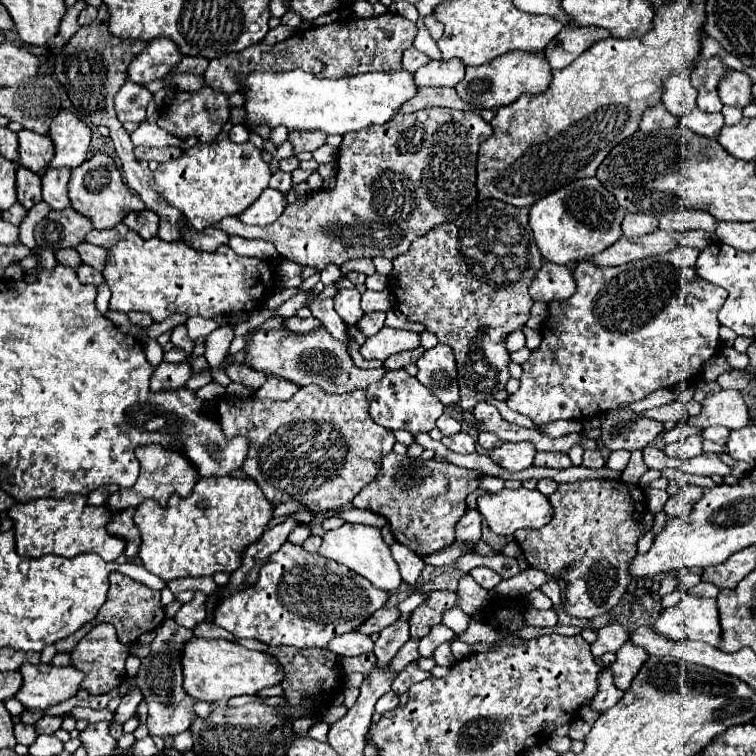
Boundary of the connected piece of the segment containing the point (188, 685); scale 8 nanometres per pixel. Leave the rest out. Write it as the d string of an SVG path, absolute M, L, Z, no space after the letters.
M191 639L183 647L183 689L189 697L199 701L223 701L237 695L253 695L259 689L279 685L283 679L281 667L261 651L249 651L225 639Z

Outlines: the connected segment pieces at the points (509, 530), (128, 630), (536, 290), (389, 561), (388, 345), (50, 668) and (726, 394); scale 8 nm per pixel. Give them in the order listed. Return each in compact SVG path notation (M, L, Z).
M525 487L503 489L503 491L493 493L493 495L483 495L477 499L477 505L479 505L477 509L485 517L489 529L493 533L505 535L505 537L511 537L517 529L541 529L553 517L553 507L551 507L549 499L543 493L539 493L537 489L529 491Z
M113 571L113 573L109 575L107 601L103 603L99 615L97 615L91 623L87 623L87 627L81 627L79 631L75 631L75 635L71 635L69 639L61 639L61 643L57 643L55 649L57 649L57 653L71 653L73 647L75 647L93 627L97 627L97 625L101 625L101 623L111 623L111 625L117 629L119 643L123 643L125 647L129 647L129 645L135 643L143 633L155 631L163 621L165 621L165 613L163 613L163 607L161 607L161 603L159 603L159 591L153 591L153 589L149 589L147 585L133 581L131 577L121 575L119 571Z
M543 263L543 267L537 271L535 279L531 281L529 295L533 301L553 301L553 299L567 299L575 293L575 279L571 275L569 267L555 265L555 263Z
M343 525L331 531L323 533L323 543L319 547L319 555L333 559L341 565L347 565L351 571L363 575L369 579L375 587L385 589L385 591L395 591L401 585L401 575L395 559L391 557L389 545L383 541L379 527L365 527L365 525Z
M383 327L375 337L369 337L365 341L365 345L361 347L361 355L367 361L371 361L371 359L385 361L387 357L391 357L395 353L417 349L419 345L421 345L419 333L413 333L413 331L407 331L407 329Z
M23 665L23 687L15 695L27 709L47 711L77 695L81 689L83 673L75 667L55 667L55 665Z
M721 389L717 393L707 393L701 403L701 413L691 417L689 423L701 429L711 425L723 425L727 429L741 429L749 423L747 405L737 389Z

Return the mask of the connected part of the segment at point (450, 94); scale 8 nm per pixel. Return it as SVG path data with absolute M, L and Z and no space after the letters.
M423 87L411 101L401 107L401 113L413 113L427 107L463 109L463 99L451 87Z

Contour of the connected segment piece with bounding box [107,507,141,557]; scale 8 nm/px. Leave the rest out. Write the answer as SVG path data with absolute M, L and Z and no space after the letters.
M125 509L125 511L119 511L117 515L111 517L111 523L107 527L107 531L115 537L121 537L125 541L125 555L127 557L135 557L137 551L139 551L139 545L141 545L141 535L139 535L139 529L137 525L133 523L133 515L135 515L135 509Z

